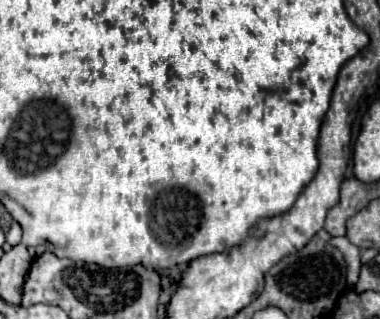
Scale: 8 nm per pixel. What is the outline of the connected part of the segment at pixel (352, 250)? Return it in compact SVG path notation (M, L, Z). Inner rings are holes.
M332 236L330 242L346 256L348 262L348 286L354 286L358 282L358 272L360 272L360 250L346 240L346 236Z

